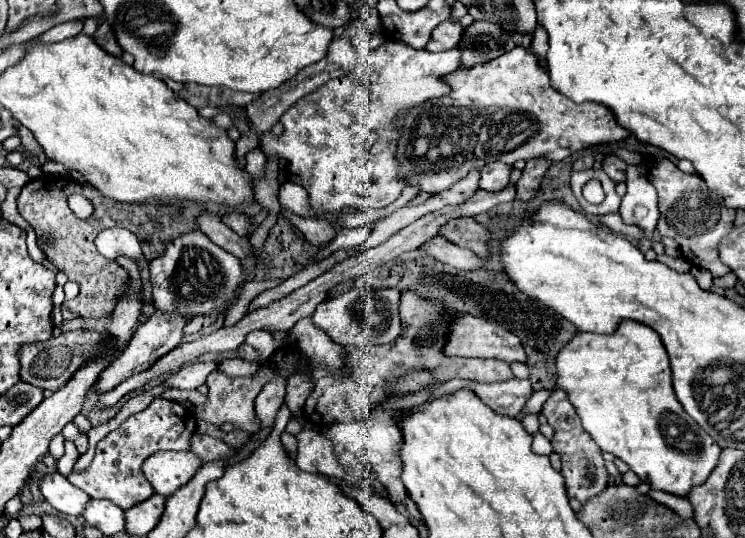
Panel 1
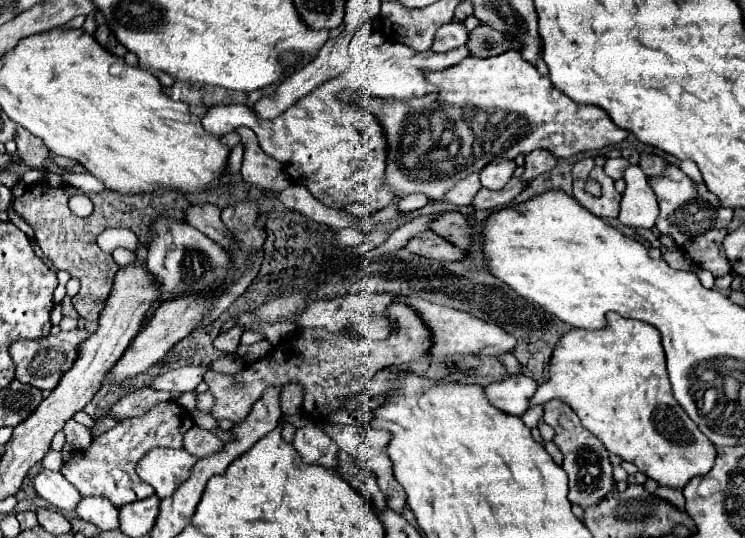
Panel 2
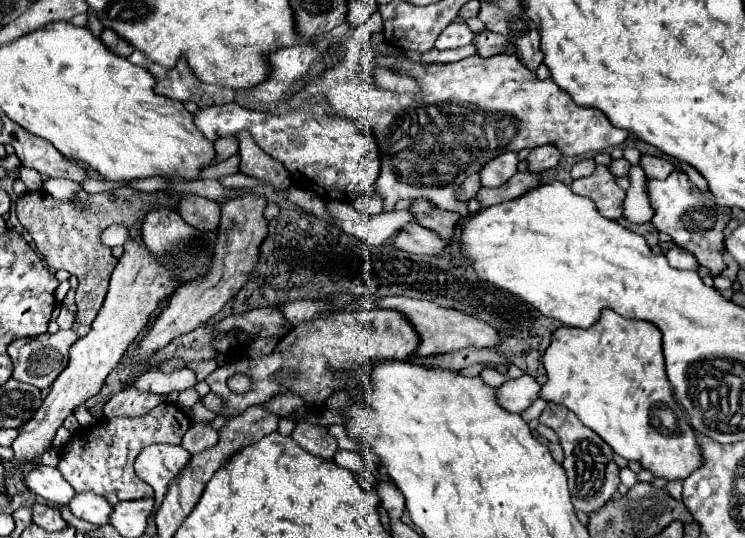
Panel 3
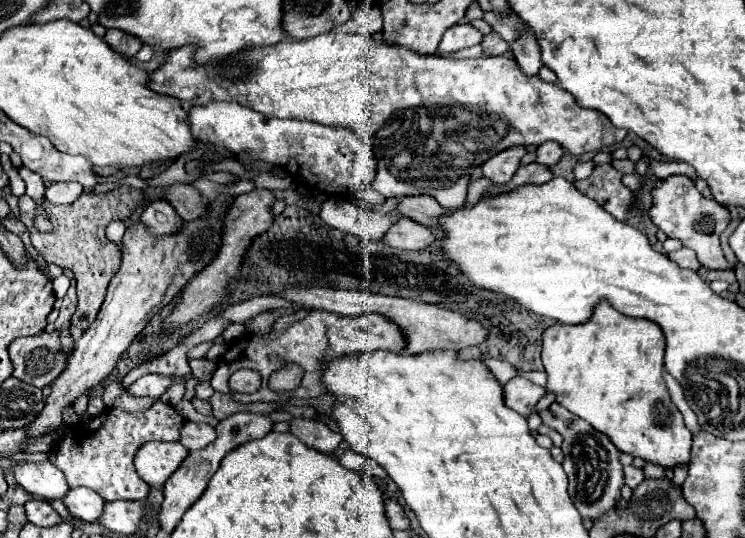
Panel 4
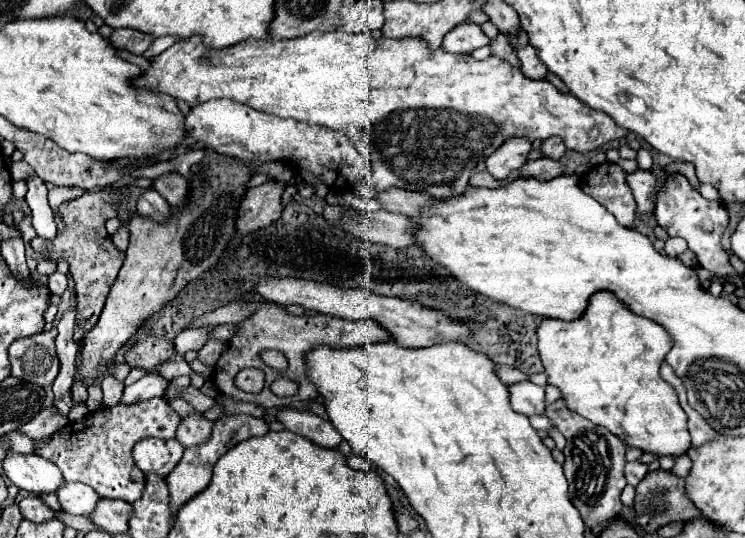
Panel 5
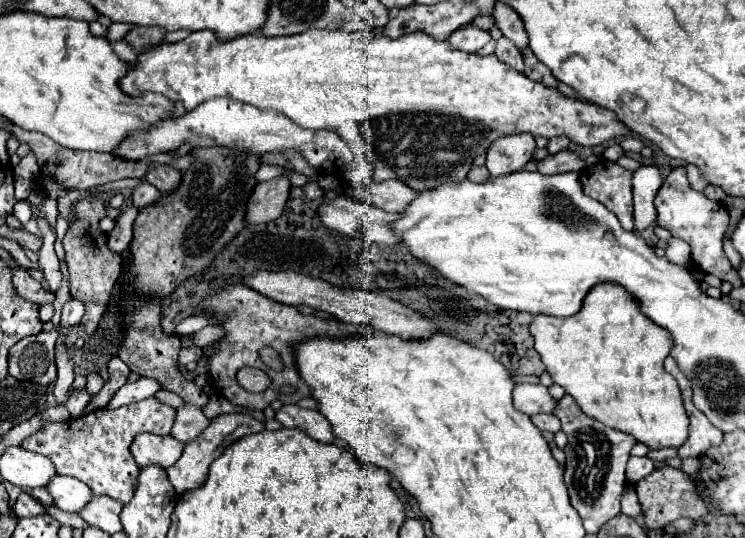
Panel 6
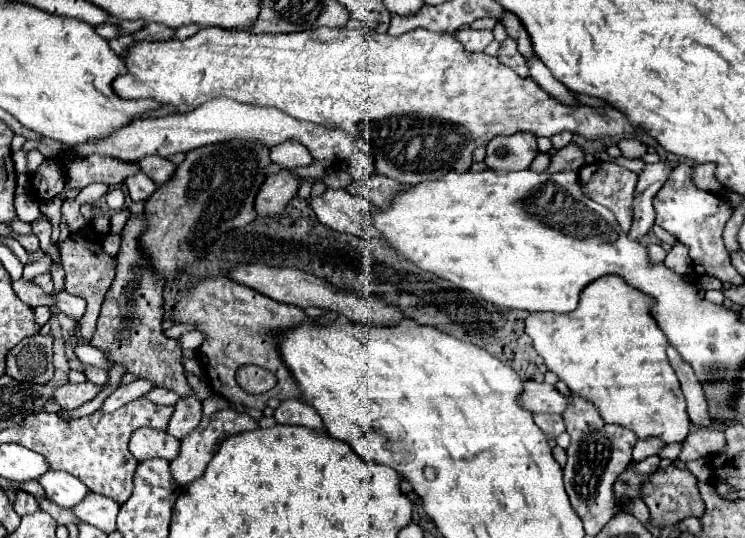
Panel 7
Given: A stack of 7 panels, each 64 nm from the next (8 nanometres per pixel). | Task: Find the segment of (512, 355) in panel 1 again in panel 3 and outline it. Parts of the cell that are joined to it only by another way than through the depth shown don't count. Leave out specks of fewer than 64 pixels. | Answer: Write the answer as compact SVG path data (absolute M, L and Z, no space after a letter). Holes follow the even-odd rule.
M390 296L390 298L378 298L380 308L396 308L408 316L408 320L414 324L414 328L420 334L420 346L416 356L426 358L426 356L438 356L438 354L448 354L454 350L462 350L468 346L474 348L496 348L502 338L498 330L488 326L484 320L478 320L474 316L464 314L462 310L452 310L452 308L442 308L430 300L416 300L408 296Z

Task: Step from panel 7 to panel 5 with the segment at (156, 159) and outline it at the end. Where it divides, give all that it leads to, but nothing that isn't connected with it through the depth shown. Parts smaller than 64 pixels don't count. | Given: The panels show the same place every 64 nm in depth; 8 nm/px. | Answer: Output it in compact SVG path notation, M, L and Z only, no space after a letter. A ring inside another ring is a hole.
M168 172L154 182L154 190L166 198L166 202L174 208L184 208L186 206L186 194L190 190L190 184L184 176L178 172Z

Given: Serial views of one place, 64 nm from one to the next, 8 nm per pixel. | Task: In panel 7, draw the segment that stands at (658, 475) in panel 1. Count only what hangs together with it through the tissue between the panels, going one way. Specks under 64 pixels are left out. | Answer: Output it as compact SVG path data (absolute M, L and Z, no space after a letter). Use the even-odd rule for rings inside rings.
M604 276L596 284L588 284L580 296L576 312L532 312L526 318L526 334L534 342L534 350L544 358L544 364L558 380L566 382L572 394L594 404L606 424L618 424L632 430L640 440L660 438L664 444L684 442L690 432L686 402L680 392L676 374L666 358L666 336L648 316L648 296L640 296L636 288L628 288L620 276Z

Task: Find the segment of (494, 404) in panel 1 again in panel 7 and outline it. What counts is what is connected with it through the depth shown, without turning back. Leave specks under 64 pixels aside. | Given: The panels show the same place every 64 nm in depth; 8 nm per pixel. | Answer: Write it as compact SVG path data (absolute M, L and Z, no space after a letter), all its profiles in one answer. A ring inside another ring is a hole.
M524 382L524 390L520 394L520 406L532 414L560 414L566 408L566 400L568 396L562 396L546 382Z

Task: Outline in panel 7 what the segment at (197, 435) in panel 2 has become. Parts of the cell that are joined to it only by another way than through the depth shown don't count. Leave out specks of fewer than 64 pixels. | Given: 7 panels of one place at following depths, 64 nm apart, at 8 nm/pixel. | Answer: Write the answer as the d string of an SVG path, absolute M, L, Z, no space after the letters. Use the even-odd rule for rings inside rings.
M196 396L180 398L178 404L174 406L174 414L172 414L172 420L170 420L166 432L172 434L174 438L182 440L192 430L196 430L200 420L202 420L202 404L200 404L200 400Z

